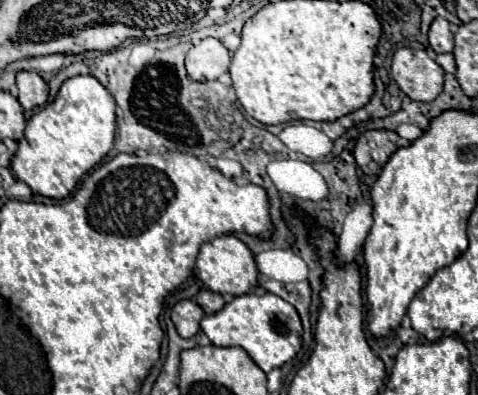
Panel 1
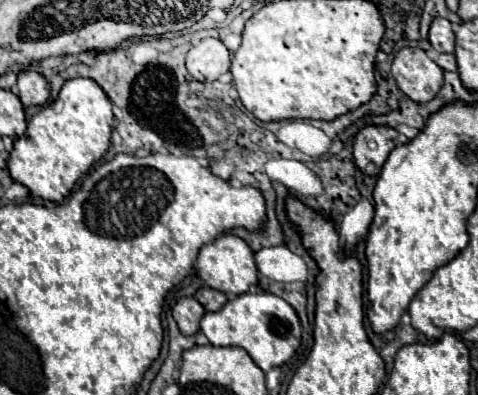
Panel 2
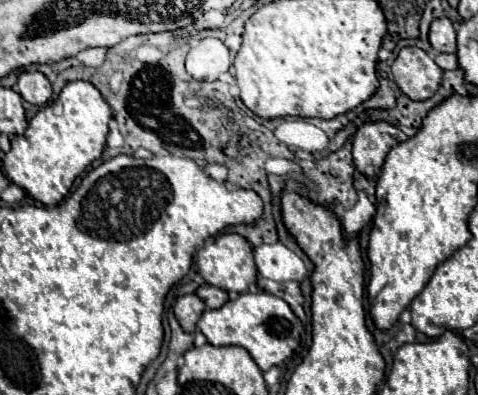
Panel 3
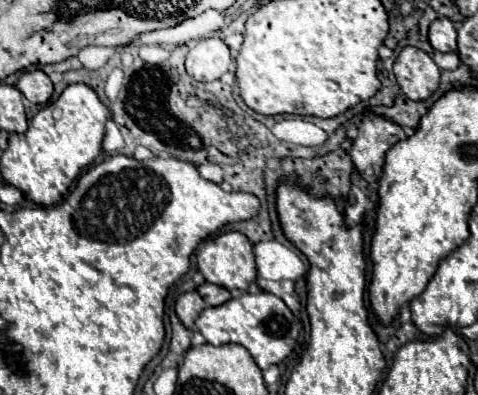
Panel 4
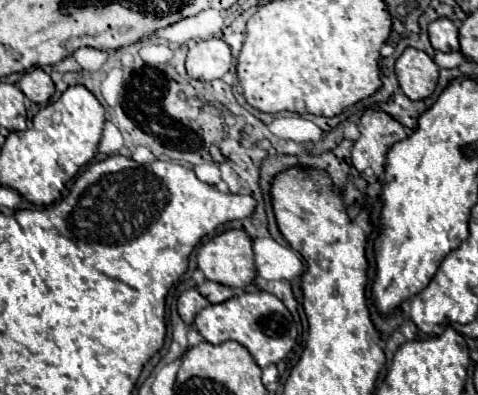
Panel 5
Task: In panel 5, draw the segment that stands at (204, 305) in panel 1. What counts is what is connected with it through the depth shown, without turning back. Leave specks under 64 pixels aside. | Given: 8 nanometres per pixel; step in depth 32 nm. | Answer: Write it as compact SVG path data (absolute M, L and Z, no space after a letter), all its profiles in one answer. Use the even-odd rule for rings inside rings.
M204 282L202 286L198 286L198 292L210 302L210 304L222 304L226 300L230 300L234 294L228 286L222 286L222 284L216 284L216 282Z

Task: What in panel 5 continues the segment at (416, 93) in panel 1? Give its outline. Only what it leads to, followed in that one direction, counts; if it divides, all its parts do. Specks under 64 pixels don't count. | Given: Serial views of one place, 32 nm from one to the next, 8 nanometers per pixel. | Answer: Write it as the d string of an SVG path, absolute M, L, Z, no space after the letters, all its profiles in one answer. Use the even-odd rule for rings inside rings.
M406 48L396 60L394 72L402 92L410 100L424 100L436 90L438 66L422 50Z

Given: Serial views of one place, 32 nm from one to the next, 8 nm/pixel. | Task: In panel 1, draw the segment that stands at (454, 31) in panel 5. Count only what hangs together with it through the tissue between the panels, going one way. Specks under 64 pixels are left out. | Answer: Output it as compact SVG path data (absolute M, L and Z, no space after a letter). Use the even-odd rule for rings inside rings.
M436 18L432 22L428 38L430 38L430 46L438 54L454 50L454 36L452 36L452 30L450 30L450 22L446 18Z

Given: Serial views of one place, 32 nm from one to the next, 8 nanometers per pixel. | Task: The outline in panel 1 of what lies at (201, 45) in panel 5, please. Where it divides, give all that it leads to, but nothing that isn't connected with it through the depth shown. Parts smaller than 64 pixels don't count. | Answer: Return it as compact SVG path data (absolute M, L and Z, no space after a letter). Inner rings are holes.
M216 38L200 40L186 54L186 70L190 78L198 82L218 80L222 74L228 72L228 66L230 66L230 52Z

